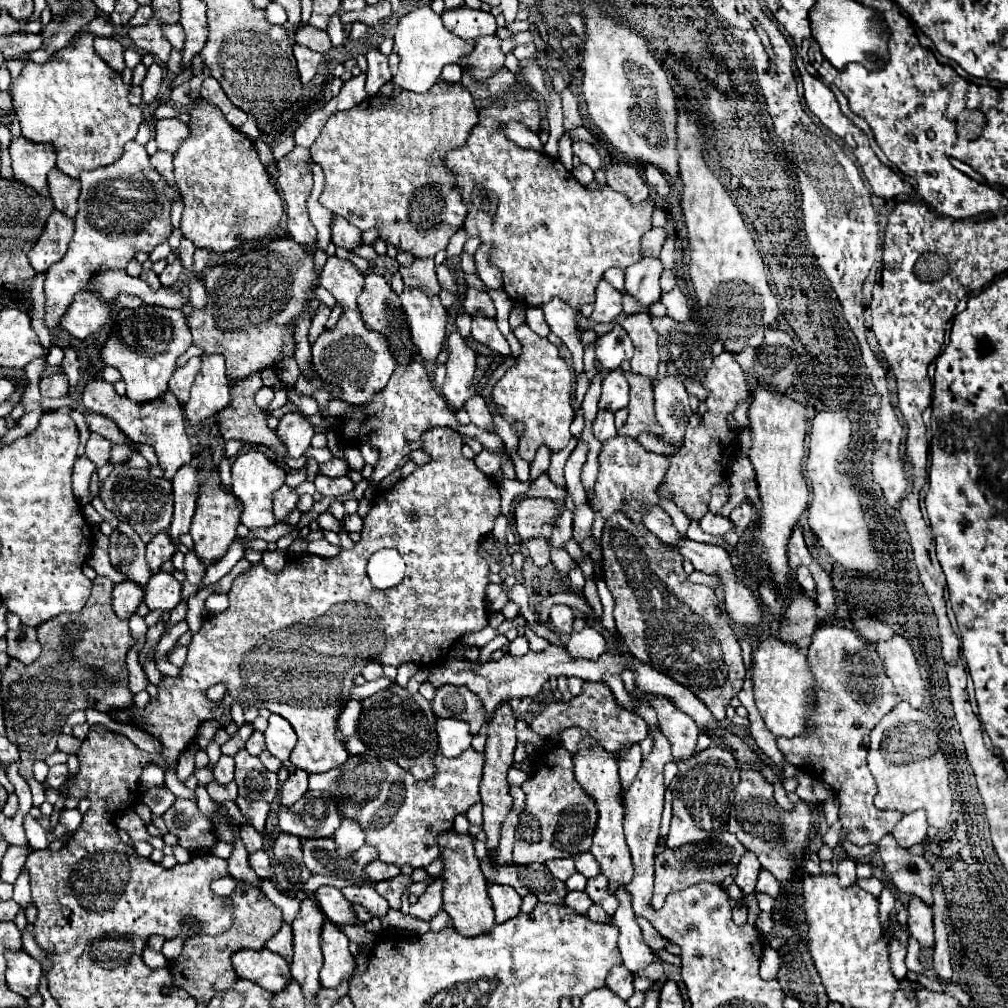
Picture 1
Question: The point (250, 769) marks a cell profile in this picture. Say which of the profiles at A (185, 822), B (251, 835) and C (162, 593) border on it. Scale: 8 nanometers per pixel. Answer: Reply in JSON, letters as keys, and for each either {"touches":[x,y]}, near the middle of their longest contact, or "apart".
{"A":"apart","B":"apart","C":"apart"}

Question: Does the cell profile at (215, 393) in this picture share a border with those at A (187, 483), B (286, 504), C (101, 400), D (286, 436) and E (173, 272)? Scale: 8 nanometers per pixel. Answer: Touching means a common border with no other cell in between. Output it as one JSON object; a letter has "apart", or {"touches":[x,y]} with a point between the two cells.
{"A":"apart","B":"apart","C":{"touches":[183,411]},"D":"apart","E":"apart"}

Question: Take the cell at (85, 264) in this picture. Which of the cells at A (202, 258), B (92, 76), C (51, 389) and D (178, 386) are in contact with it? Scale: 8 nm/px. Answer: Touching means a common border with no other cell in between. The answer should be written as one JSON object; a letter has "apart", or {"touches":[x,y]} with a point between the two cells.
{"A":"apart","B":{"touches":[99,167]},"C":"apart","D":"apart"}

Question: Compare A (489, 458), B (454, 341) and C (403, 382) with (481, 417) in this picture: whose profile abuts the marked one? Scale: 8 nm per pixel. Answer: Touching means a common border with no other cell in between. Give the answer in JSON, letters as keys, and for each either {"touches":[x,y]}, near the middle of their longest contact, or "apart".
{"A":"apart","B":{"touches":[469,400]},"C":{"touches":[481,427]}}

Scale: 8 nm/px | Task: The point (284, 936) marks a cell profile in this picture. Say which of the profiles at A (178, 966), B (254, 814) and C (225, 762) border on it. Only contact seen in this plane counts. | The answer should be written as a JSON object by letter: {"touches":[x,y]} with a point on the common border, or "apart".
{"A":{"touches":[274,935]},"B":"apart","C":"apart"}

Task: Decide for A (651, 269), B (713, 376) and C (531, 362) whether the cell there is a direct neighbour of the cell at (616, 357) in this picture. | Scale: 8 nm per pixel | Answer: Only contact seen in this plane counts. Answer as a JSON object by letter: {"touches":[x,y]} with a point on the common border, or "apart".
{"A":"apart","B":"apart","C":"apart"}

